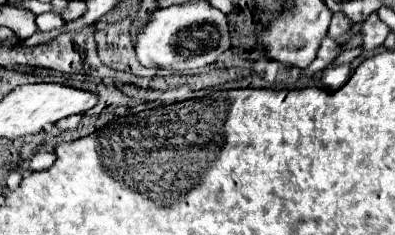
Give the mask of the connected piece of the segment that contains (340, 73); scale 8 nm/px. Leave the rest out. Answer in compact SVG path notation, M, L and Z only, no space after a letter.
M328 65L324 71L322 71L322 83L324 87L330 87L330 89L340 89L344 85L344 81L350 79L350 65Z

